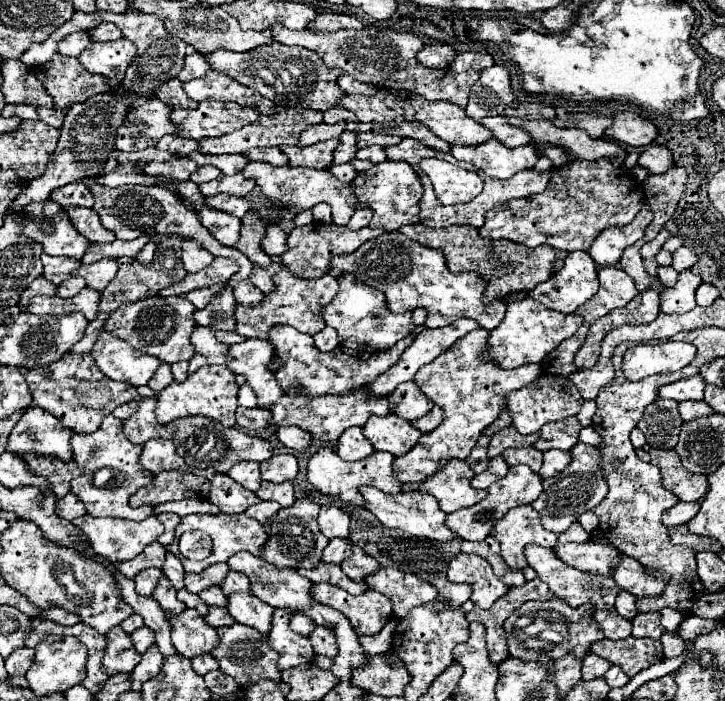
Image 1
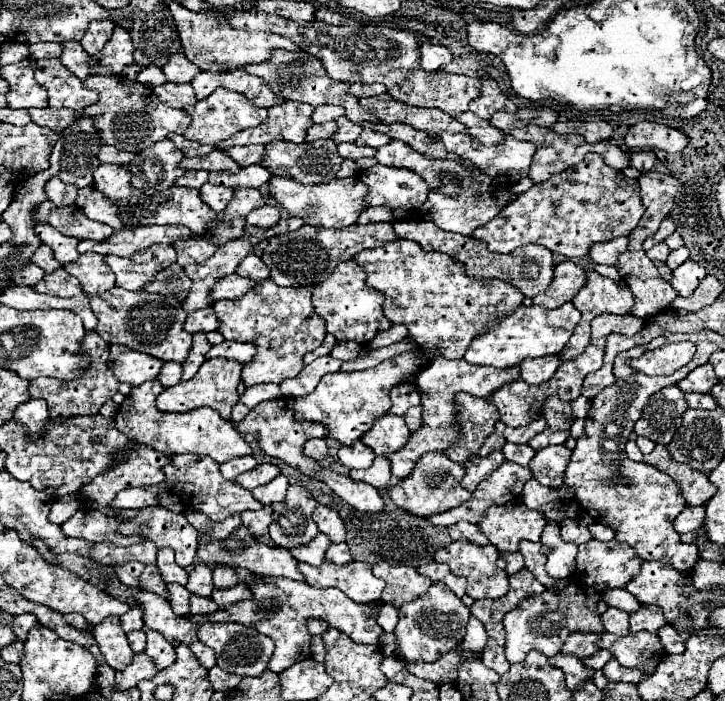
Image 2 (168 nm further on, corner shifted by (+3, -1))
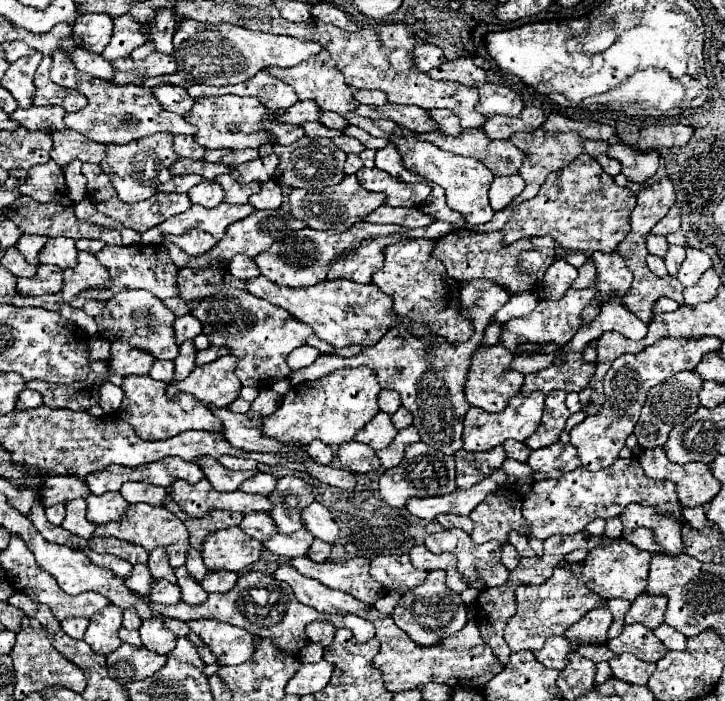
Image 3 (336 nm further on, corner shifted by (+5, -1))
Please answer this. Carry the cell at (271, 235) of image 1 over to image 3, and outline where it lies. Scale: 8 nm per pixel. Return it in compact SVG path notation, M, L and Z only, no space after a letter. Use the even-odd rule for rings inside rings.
M274 179L260 183L260 191L250 197L250 203L256 209L278 209L282 205L282 189Z

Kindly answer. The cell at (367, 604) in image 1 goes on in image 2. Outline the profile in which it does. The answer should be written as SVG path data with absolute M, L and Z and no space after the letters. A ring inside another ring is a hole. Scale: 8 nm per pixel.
M272 579L268 583L254 583L250 585L254 599L242 601L238 605L230 605L228 609L218 609L210 617L192 617L194 623L206 623L206 621L236 621L246 627L254 627L256 631L268 635L276 649L268 663L268 669L274 673L280 673L294 665L294 661L302 661L311 657L310 633L306 629L308 617L322 617L328 621L328 625L336 625L336 629L342 629L354 643L364 645L378 645L378 637L382 635L382 627L378 625L378 613L380 603L356 603L350 601L340 589L328 587L328 589L316 589L302 581L290 581L290 579Z

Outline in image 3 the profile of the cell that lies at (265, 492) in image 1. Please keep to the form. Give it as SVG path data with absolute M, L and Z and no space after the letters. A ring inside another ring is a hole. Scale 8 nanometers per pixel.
M256 473L256 477L250 477L248 481L244 481L244 485L240 485L240 491L270 495L274 487L276 487L276 479L270 473Z

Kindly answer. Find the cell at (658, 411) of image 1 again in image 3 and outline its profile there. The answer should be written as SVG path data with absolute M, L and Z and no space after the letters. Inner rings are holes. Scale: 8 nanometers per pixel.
M680 371L672 375L668 381L652 387L648 391L646 403L642 407L642 415L634 427L634 435L638 437L638 445L642 449L652 449L652 447L662 447L668 441L668 433L672 431L674 425L684 423L696 409L698 409L698 393L702 389L702 377L696 375L696 371Z

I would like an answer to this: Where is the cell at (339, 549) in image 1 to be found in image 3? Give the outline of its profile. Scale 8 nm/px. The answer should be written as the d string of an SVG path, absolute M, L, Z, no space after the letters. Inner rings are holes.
M300 529L296 533L288 533L288 535L274 535L270 537L264 547L274 553L274 555L282 555L282 557L300 557L300 555L306 555L310 545L312 545L312 533L308 533L306 529Z

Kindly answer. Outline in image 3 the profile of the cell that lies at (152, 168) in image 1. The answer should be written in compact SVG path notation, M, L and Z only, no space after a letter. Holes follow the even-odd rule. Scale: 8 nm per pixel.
M156 133L152 137L142 137L140 141L132 141L128 145L106 145L108 155L104 161L100 161L100 167L104 173L108 171L108 177L112 177L112 185L118 193L118 197L124 203L138 203L156 193L156 185L172 179L170 165L178 161L178 153L172 147L174 135L170 133Z

